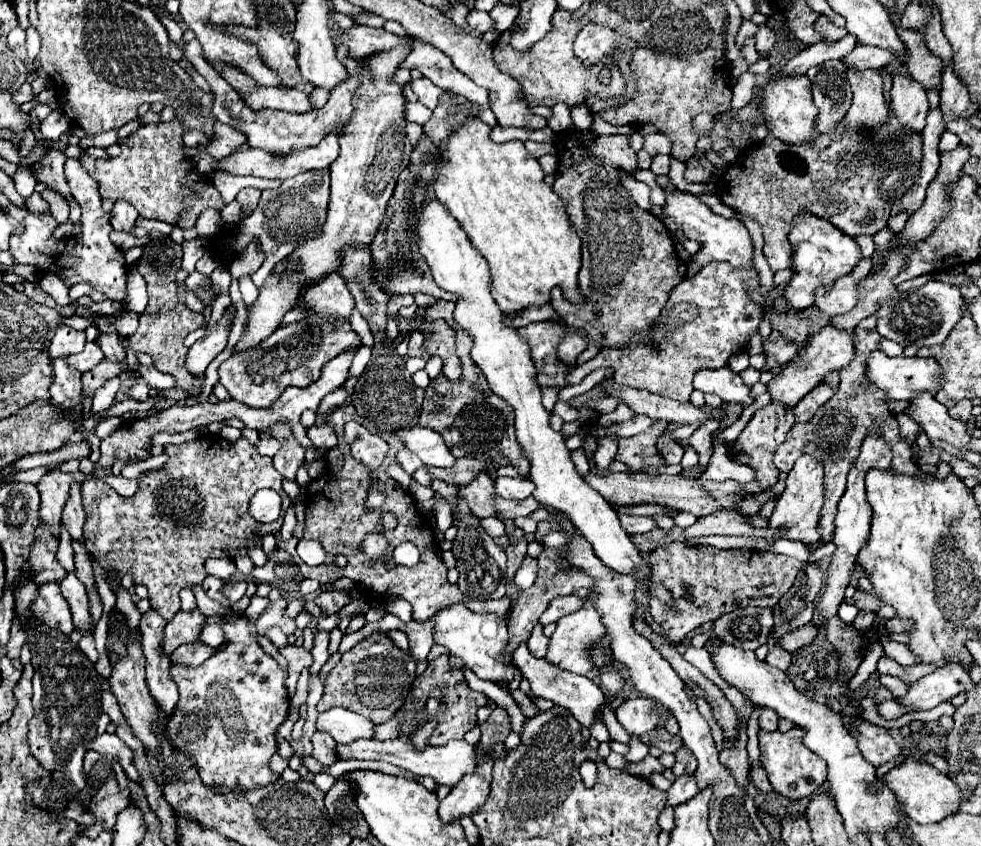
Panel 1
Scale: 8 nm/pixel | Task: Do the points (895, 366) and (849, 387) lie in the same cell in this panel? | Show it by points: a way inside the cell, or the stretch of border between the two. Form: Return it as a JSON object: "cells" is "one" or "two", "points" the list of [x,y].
{"cells":"two","points":[[879,350],[873,351],[867,357],[865,373],[869,381],[876,388],[882,389],[882,392],[885,392],[888,398]]}

